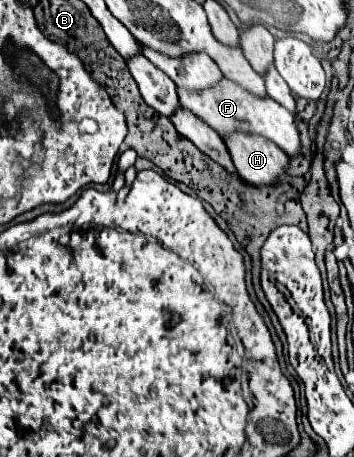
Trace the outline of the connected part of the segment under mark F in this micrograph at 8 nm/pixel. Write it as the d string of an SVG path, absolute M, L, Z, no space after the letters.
M223 77L215 87L203 89L203 91L187 91L183 87L177 87L179 103L181 107L197 113L207 125L211 125L217 133L227 133L233 129L245 129L249 133L261 133L263 137L269 137L275 141L289 157L297 155L301 145L299 145L299 133L295 127L295 117L291 111L281 107L277 101L271 97L257 97L243 87L239 87L235 81Z

